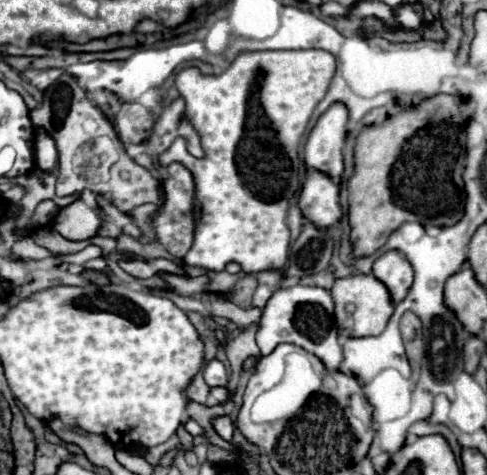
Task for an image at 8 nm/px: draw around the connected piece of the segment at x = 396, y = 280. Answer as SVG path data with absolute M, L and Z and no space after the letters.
M389 250L381 254L373 264L373 274L383 284L387 284L395 304L405 298L405 294L413 284L413 268L409 260L397 250Z

